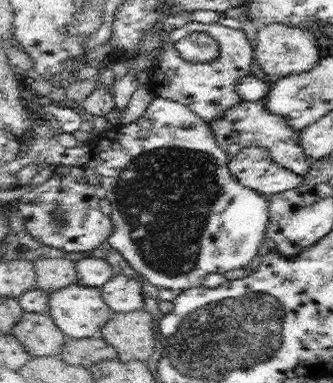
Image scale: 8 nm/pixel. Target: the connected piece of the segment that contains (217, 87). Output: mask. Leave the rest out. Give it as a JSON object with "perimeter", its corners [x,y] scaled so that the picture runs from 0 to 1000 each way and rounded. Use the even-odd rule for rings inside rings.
{"perimeter":[[[592,55],[574,57],[514,89],[517,112],[495,117],[495,138],[483,144],[477,170],[465,172],[453,230],[471,251],[523,258],[565,274],[592,300],[604,300],[628,326],[640,329],[652,311],[676,305],[682,290],[724,274],[736,261],[718,245],[715,227],[727,206],[754,196],[760,185],[769,123],[748,107],[730,76],[682,70],[658,57],[619,65]],[[586,86],[628,86],[664,117],[664,146],[640,159],[598,164],[556,154],[532,112]]]}

